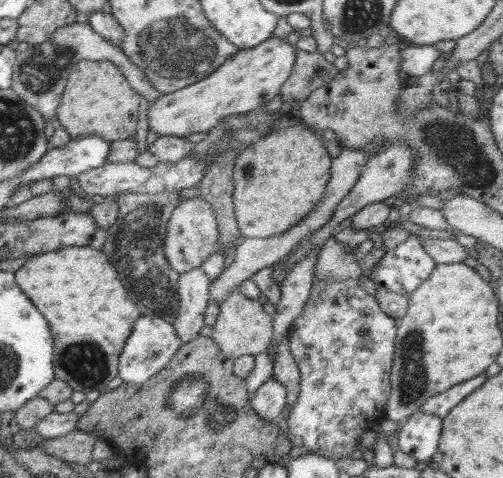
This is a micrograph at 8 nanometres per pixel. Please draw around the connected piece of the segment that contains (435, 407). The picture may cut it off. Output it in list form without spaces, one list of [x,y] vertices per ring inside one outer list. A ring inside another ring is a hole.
[[[483,373],[460,384],[451,386],[448,390],[428,398],[419,410],[429,412],[443,419],[454,406],[460,404],[469,394],[472,394],[474,390],[484,384],[486,376]]]

